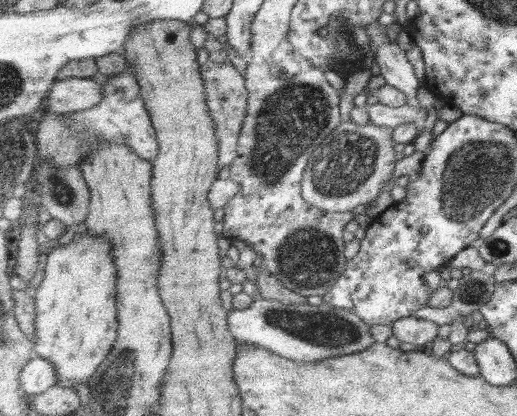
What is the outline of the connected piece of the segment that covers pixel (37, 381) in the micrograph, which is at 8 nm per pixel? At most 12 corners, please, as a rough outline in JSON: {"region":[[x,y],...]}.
{"region":[[41,356],[23,371],[33,398],[60,384],[55,364]]}

